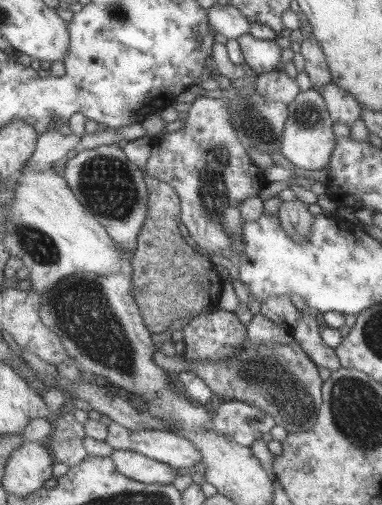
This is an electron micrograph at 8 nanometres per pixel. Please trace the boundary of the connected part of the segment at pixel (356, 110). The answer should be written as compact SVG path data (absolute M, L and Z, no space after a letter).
M335 83L323 85L320 94L334 123L338 121L338 123L350 126L356 119L359 119L361 114L359 103Z

